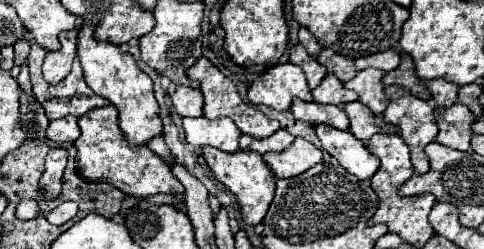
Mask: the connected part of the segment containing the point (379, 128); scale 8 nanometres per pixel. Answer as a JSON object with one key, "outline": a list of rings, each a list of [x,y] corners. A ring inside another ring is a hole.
{"outline":[[[349,102],[343,106],[347,116],[349,116],[349,130],[353,136],[361,142],[369,142],[373,134],[397,134],[397,128],[393,124],[387,124],[381,116],[373,114],[365,104],[361,102]]]}

